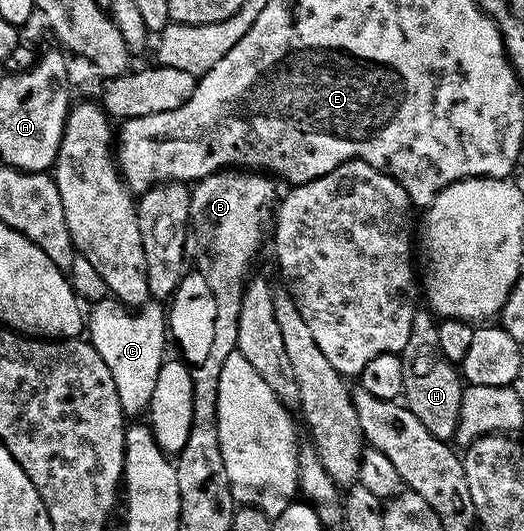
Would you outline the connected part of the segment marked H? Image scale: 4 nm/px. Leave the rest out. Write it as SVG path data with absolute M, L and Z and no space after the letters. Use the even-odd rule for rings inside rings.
M419 309L412 324L412 340L408 340L408 348L401 355L404 364L404 405L413 412L416 420L428 428L428 432L436 440L450 444L457 439L460 428L460 412L462 411L462 395L464 378L459 367L444 356L444 348L440 348L440 332L435 315L429 309Z

